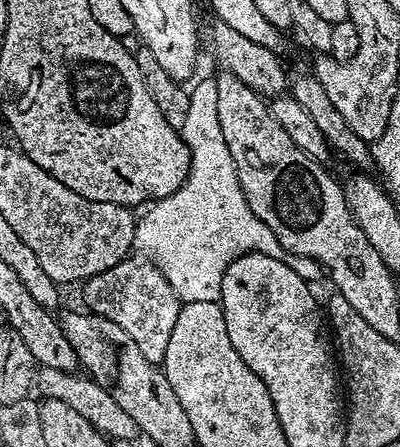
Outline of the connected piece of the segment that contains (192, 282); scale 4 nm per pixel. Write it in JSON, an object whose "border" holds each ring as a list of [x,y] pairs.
{"border":[[[207,79],[189,90],[190,102],[184,127],[180,130],[190,152],[190,170],[184,183],[172,195],[153,202],[134,226],[134,249],[154,262],[164,279],[183,302],[218,301],[222,295],[224,271],[245,253],[263,253],[292,267],[296,275],[313,279],[323,276],[321,265],[282,249],[278,239],[253,214],[237,179],[236,167],[220,131],[216,115],[216,83]]]}

